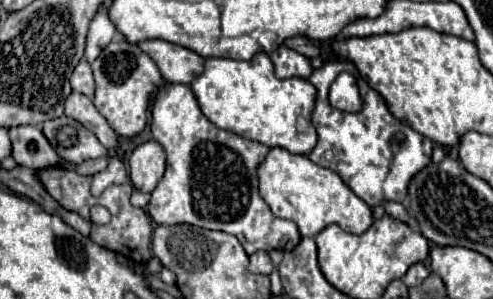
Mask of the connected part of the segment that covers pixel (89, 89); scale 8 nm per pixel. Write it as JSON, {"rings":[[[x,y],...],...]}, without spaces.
{"rings":[[[82,59],[82,61],[76,65],[70,83],[72,83],[72,91],[82,93],[82,95],[86,95],[86,97],[90,97],[90,99],[94,97],[94,77],[92,77],[92,69],[90,69],[90,65],[86,63],[86,59]]]}

